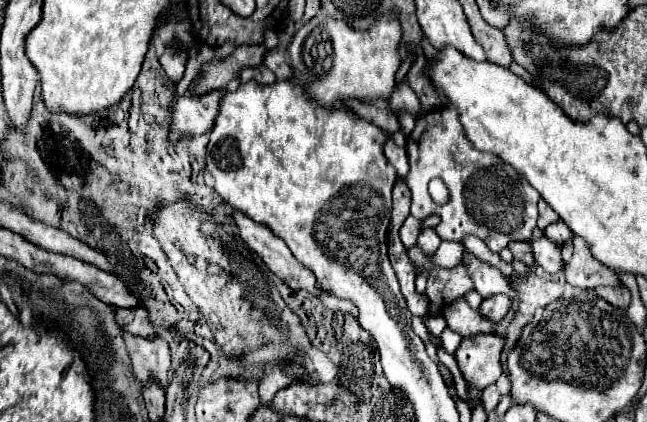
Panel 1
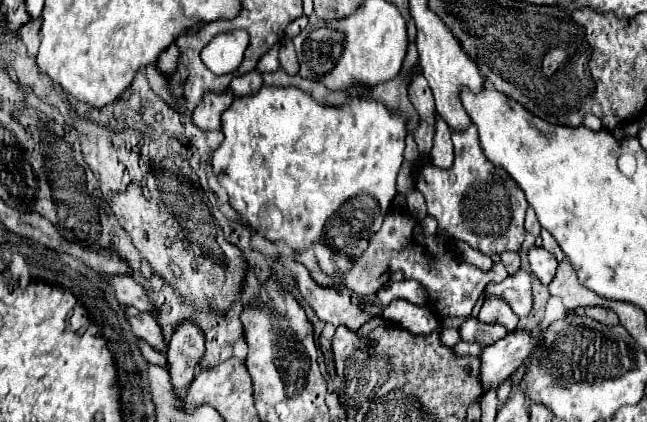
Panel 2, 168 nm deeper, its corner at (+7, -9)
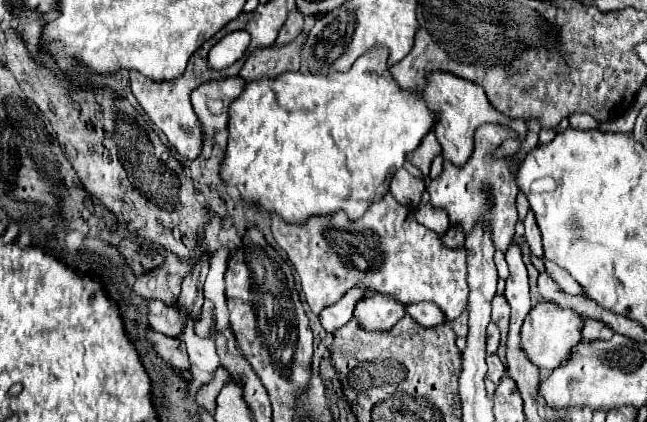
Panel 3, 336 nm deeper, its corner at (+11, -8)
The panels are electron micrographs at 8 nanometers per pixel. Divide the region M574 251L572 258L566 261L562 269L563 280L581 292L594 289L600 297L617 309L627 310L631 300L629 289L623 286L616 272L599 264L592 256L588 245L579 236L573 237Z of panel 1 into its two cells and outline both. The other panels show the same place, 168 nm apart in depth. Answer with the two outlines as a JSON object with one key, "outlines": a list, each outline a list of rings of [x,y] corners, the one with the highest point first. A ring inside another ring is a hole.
{"outlines":[[[[579,236],[573,237],[574,251],[572,258],[566,261],[562,269],[563,280],[576,287],[581,292],[596,289],[600,286],[622,288],[623,283],[619,280],[616,272],[599,264],[592,256],[588,245]]],[[[600,286],[594,289],[595,296],[600,297],[610,305],[614,305],[617,309],[627,310],[631,300],[629,289],[625,286],[622,288],[611,288],[611,286]]]]}

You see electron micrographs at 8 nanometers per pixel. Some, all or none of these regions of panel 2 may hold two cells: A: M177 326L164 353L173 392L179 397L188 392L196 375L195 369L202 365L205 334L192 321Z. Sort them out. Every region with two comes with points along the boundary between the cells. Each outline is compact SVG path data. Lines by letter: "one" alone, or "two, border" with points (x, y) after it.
A: one

